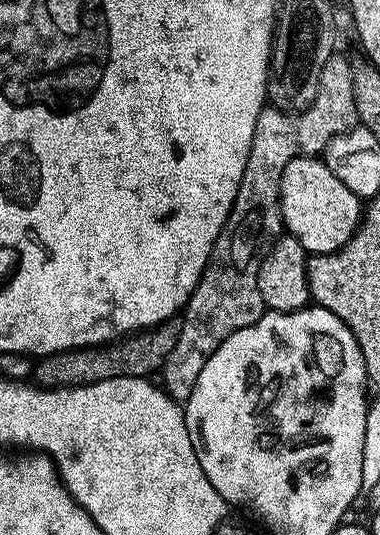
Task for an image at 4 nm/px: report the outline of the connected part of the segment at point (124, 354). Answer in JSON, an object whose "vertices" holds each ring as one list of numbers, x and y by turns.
{"vertices":[[171,320,148,330,135,332,113,344,47,354,33,363,33,381,43,388,59,390,87,386,113,378,150,378,157,375,168,356,172,356,172,348,176,348,178,339,178,327,179,323]]}

